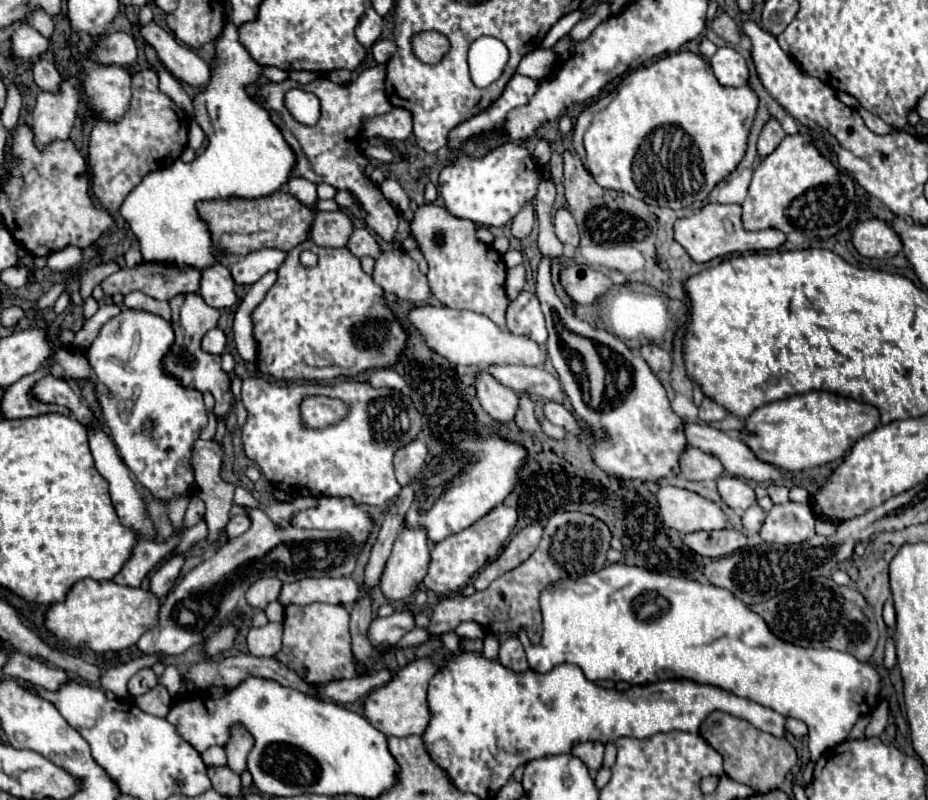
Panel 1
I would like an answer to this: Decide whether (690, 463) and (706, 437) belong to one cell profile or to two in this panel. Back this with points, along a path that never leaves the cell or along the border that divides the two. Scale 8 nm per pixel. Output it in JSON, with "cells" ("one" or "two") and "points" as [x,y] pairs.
{"cells":"two","points":[[687,446],[699,448],[699,450],[717,458],[723,465],[725,474]]}

